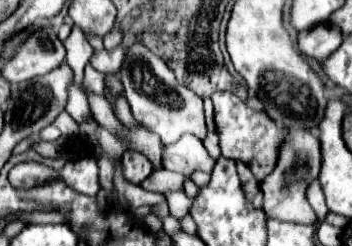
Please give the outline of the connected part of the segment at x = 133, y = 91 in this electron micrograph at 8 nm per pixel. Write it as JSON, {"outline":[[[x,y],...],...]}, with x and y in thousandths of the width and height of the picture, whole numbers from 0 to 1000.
{"outline":[[[378,179],[361,203],[344,276],[344,341],[355,366],[355,398],[372,423],[372,455],[384,488],[418,528],[440,537],[463,585],[491,585],[520,545],[548,545],[571,569],[588,553],[577,407],[554,374],[531,366],[526,350],[509,350],[480,268],[463,252],[463,236],[440,228],[418,187]]]}

